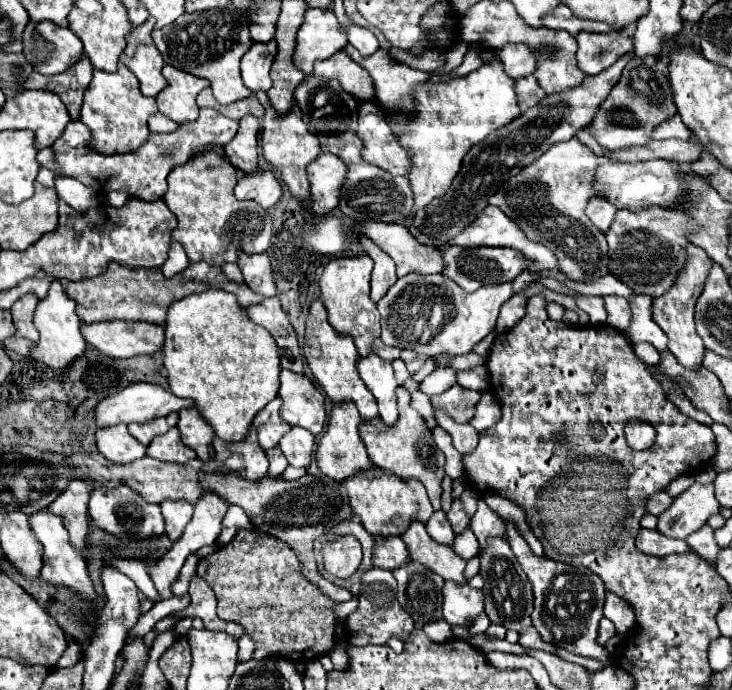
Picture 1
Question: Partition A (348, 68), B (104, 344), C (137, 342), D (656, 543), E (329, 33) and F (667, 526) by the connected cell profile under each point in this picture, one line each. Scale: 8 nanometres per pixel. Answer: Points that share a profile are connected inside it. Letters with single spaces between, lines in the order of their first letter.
A
B C
D
E
F

